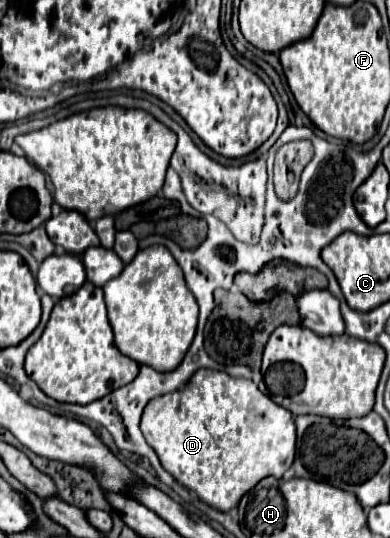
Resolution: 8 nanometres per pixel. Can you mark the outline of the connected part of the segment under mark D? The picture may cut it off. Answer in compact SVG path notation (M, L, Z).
M200 369L184 389L152 399L142 413L142 433L146 443L156 451L162 467L178 483L196 491L204 503L220 511L236 507L242 495L264 477L272 475L280 479L296 455L296 425L292 413L270 401L254 381L230 377L224 371Z

